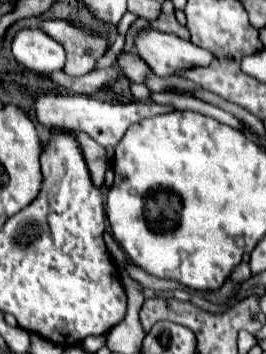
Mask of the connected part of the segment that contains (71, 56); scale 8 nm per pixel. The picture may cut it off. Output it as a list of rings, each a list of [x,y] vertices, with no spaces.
[[[42,18],[40,30],[60,42],[66,50],[64,72],[70,76],[82,76],[94,68],[96,58],[100,58],[108,48],[108,36],[76,26],[72,20],[62,18]]]

